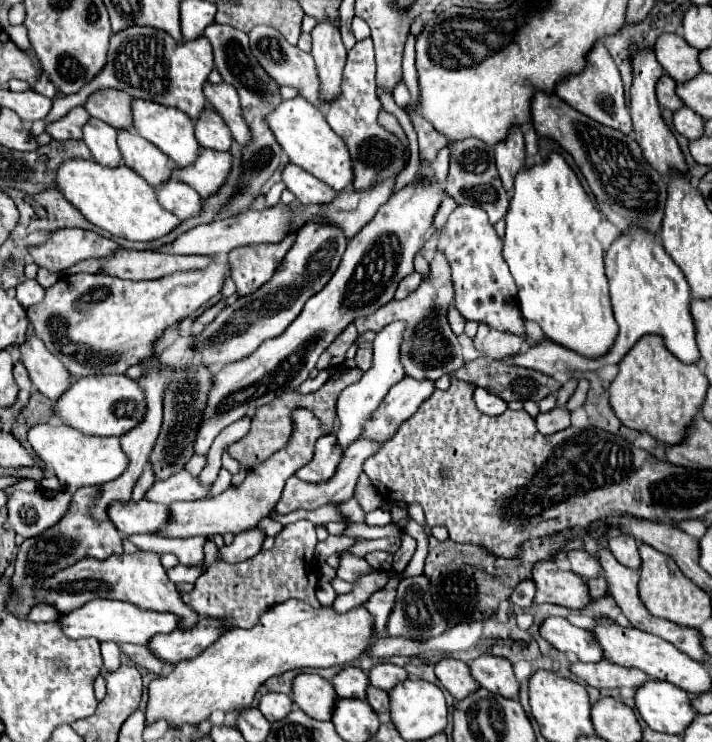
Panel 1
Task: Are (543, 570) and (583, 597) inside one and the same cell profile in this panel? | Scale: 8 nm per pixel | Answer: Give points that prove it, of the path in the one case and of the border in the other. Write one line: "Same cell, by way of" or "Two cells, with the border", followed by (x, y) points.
Same cell, by way of (543, 571), (554, 579)

